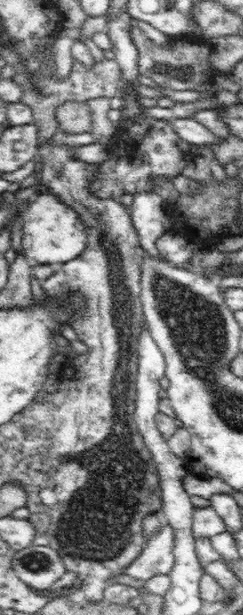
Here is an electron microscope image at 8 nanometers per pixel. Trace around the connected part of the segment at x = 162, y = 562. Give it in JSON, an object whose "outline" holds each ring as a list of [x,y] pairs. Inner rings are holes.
{"outline":[[[161,525],[145,543],[141,554],[128,565],[124,574],[146,581],[154,575],[170,573],[174,564],[174,549],[172,526]]]}

